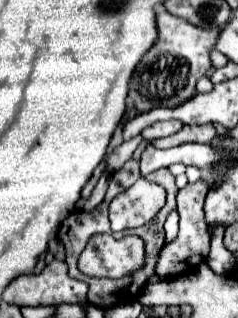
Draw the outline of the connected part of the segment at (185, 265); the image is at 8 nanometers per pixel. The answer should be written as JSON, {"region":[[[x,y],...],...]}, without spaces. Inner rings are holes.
{"region":[[[198,179],[196,183],[188,183],[184,189],[178,191],[178,209],[176,211],[180,215],[180,231],[178,231],[178,237],[172,243],[164,245],[164,249],[160,251],[156,273],[162,279],[176,277],[176,275],[182,275],[182,273],[190,273],[200,263],[206,261],[208,251],[210,251],[210,237],[208,237],[210,233],[208,233],[208,227],[206,227],[206,221],[204,221],[204,211],[202,211],[206,193],[208,193],[208,181],[204,181],[204,179]]]}

